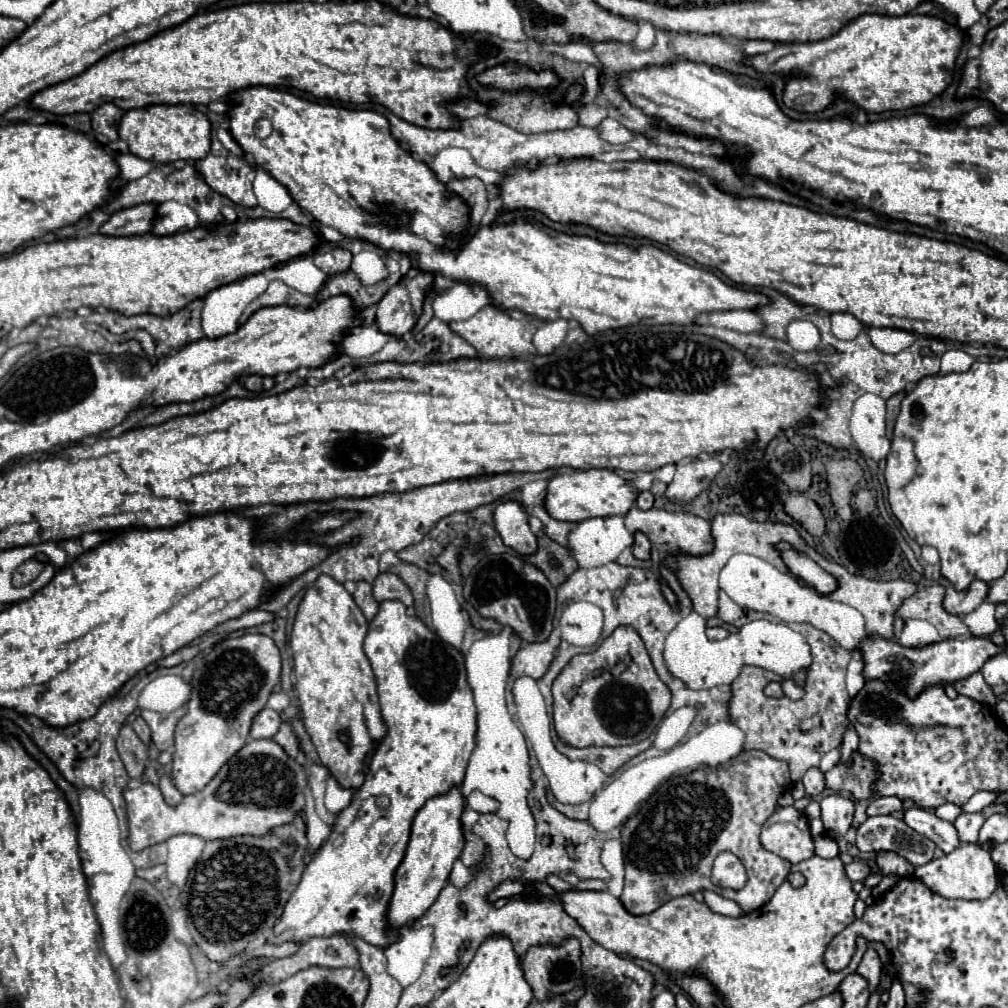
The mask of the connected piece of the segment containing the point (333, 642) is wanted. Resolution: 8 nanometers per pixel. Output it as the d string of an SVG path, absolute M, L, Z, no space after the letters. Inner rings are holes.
M320 575L306 589L290 633L294 689L298 693L304 727L318 749L322 765L346 789L358 789L362 785L364 775L358 773L364 767L364 759L386 735L376 693L376 679L362 649L366 633L368 621L360 613L360 607L354 603L344 585L328 575ZM338 731L348 735L348 743L338 739Z

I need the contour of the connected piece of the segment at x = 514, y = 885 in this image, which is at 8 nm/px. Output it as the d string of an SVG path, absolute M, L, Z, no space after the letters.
M506 881L506 883L502 883L502 885L498 885L492 893L490 893L490 901L496 901L496 899L500 899L500 897L514 897L514 895L518 895L518 893L522 893L524 891L524 883L520 883L520 881Z

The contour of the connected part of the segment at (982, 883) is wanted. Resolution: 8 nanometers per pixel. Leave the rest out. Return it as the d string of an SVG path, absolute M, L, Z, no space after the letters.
M962 843L952 853L940 859L932 859L922 867L916 867L914 877L946 899L988 899L1000 887L1000 873L990 853L972 843Z

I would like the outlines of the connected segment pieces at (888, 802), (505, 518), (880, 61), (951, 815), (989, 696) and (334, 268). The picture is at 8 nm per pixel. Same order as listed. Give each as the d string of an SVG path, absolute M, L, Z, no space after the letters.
M876 797L868 807L868 815L892 815L898 811L902 811L902 801L898 797Z
M502 501L494 509L494 527L500 533L504 545L518 553L532 555L536 551L536 537L528 527L528 515L518 501Z
M860 15L858 19L846 23L840 33L816 41L816 43L786 43L778 45L774 51L764 55L754 55L746 59L746 65L752 65L756 71L768 73L768 71L800 71L806 77L802 79L790 79L784 89L784 103L792 109L816 113L830 105L834 99L834 91L844 93L848 99L852 99L856 105L866 109L868 113L882 113L882 111L900 111L908 107L916 107L922 103L928 103L936 95L940 95L950 83L954 75L954 63L956 57L968 41L968 35L958 25L948 25L946 21L932 17L932 15Z
M952 803L940 805L940 807L936 809L936 815L938 815L940 819L946 819L946 821L954 821L960 813L962 813L962 807L960 807L960 805L952 805Z
M974 673L972 677L966 677L964 681L956 681L954 687L960 695L966 695L974 701L984 703L984 705L996 705L996 701L998 701L996 695L992 693L990 685L986 685L982 673Z
M340 247L328 249L328 251L318 251L314 255L314 265L320 267L328 275L346 273L350 269L350 261L352 261L352 253L348 249L340 249Z

